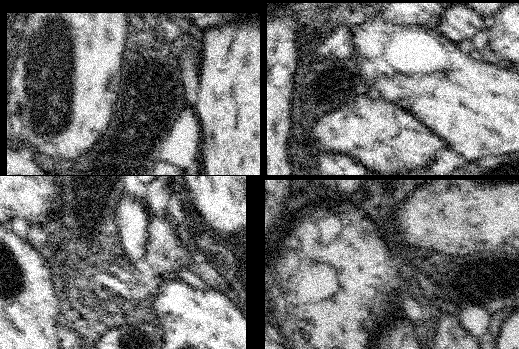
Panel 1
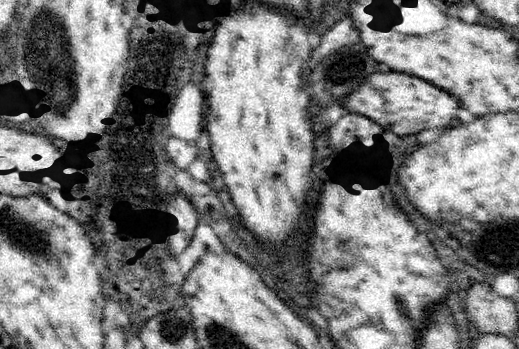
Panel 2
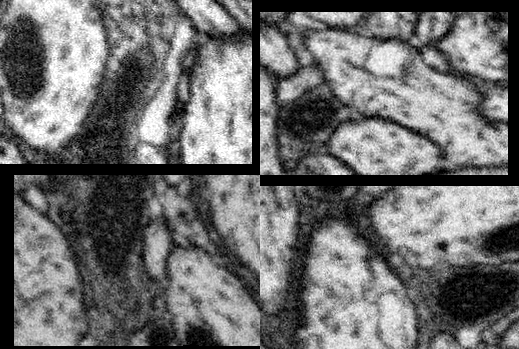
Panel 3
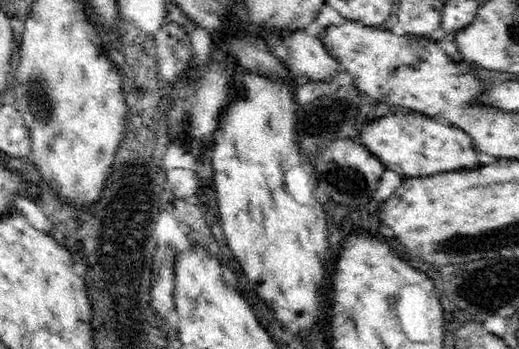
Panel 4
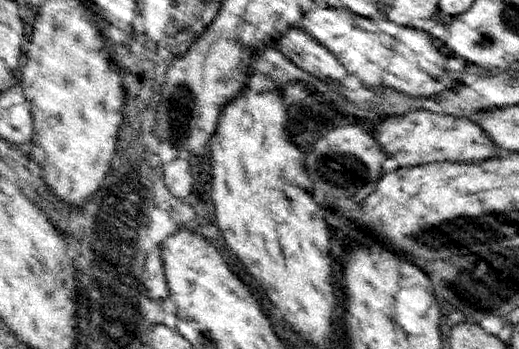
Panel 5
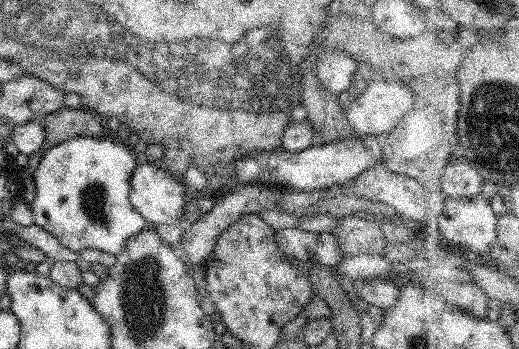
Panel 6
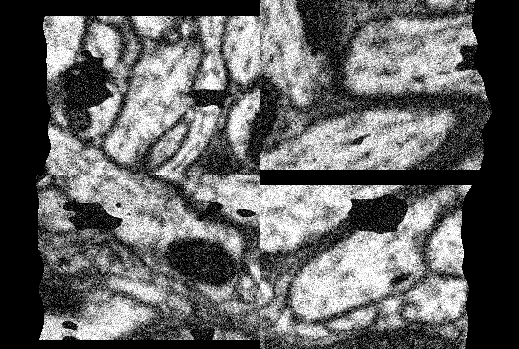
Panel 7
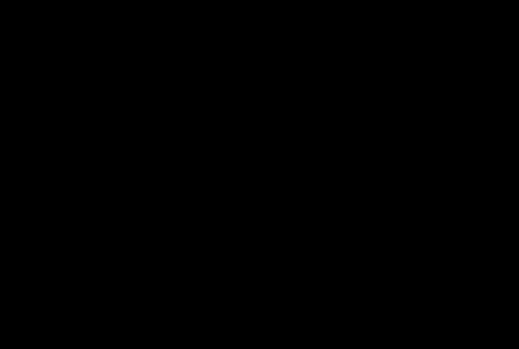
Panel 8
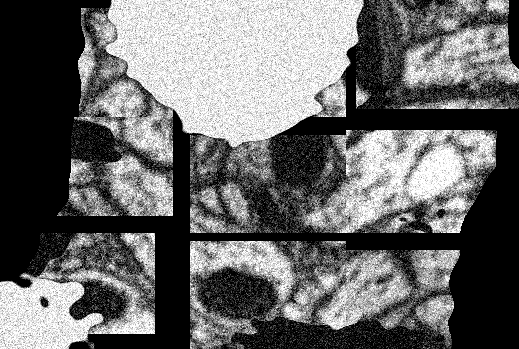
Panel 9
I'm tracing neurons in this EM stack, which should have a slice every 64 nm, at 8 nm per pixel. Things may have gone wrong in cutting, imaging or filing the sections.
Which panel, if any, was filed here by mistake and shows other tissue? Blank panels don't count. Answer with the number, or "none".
6

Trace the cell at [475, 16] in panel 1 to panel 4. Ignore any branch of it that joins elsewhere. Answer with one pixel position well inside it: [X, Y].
[458, 13]

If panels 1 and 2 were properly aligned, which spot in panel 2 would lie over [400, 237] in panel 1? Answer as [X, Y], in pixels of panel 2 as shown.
[420, 197]

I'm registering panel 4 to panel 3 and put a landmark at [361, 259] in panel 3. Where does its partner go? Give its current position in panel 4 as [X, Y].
[384, 254]

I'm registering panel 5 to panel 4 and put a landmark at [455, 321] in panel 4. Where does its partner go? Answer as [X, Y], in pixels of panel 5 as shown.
[451, 317]

